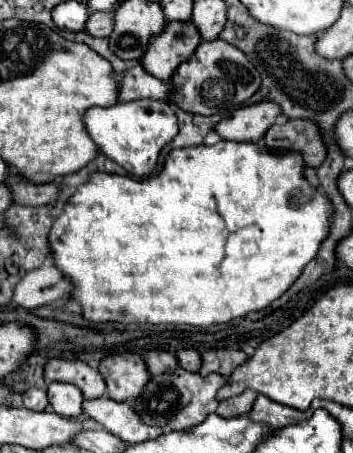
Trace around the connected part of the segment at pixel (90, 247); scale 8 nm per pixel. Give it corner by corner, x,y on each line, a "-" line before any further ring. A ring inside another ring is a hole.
219,141
217,145
197,145
185,149
173,149
163,169
147,179
129,179
123,175
113,173
93,173
87,183
79,185
77,191
69,197
63,213
55,219
49,231
49,249
55,267
67,275
73,283
71,297
81,305
83,319
89,323
151,323
151,325
195,325
195,327
209,327
215,323
227,323
235,317
247,315
249,311
257,311
267,307
271,301
283,295
289,285
301,275
303,267
317,255
321,241
329,233
329,215
331,203
321,191
313,191
303,179
303,161
299,153
293,151
261,151
257,143
235,143
235,141

